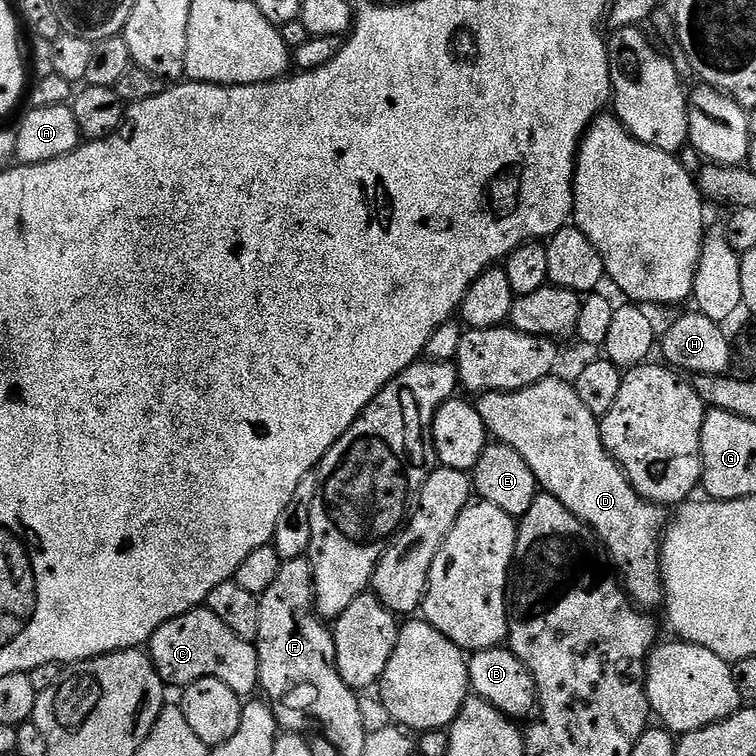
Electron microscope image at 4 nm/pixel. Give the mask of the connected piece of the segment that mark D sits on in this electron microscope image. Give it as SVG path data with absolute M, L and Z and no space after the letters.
M549 378L542 382L534 382L534 386L526 386L522 390L514 390L513 392L483 393L483 395L475 401L478 414L482 414L482 422L486 426L489 437L491 437L493 441L510 446L514 450L518 450L518 454L522 454L522 462L526 462L526 466L530 466L530 470L534 474L537 485L539 485L543 491L549 492L554 498L558 498L558 502L562 502L562 506L566 506L566 510L570 510L570 514L577 516L581 522L587 524L588 527L595 532L597 541L599 541L605 553L610 557L611 563L618 569L629 600L641 610L652 610L648 608L659 609L664 603L664 586L660 582L658 545L664 535L664 529L669 523L669 513L664 513L667 511L665 511L661 505L651 504L651 502L643 500L643 498L636 493L634 486L626 478L626 474L620 469L619 464L617 464L615 458L608 453L606 446L602 442L602 438L600 437L600 420L594 414L590 414L590 410L586 410L582 398L578 398L575 387L573 387L569 381L567 384L564 380L556 379L557 378Z

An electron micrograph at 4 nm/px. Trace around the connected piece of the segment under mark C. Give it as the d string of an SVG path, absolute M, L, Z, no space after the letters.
M206 606L191 608L186 614L158 626L146 651L165 685L172 687L173 684L177 690L202 678L218 678L218 682L226 682L226 686L242 698L251 697L260 687L255 643L238 638L238 634L234 634L234 630Z

